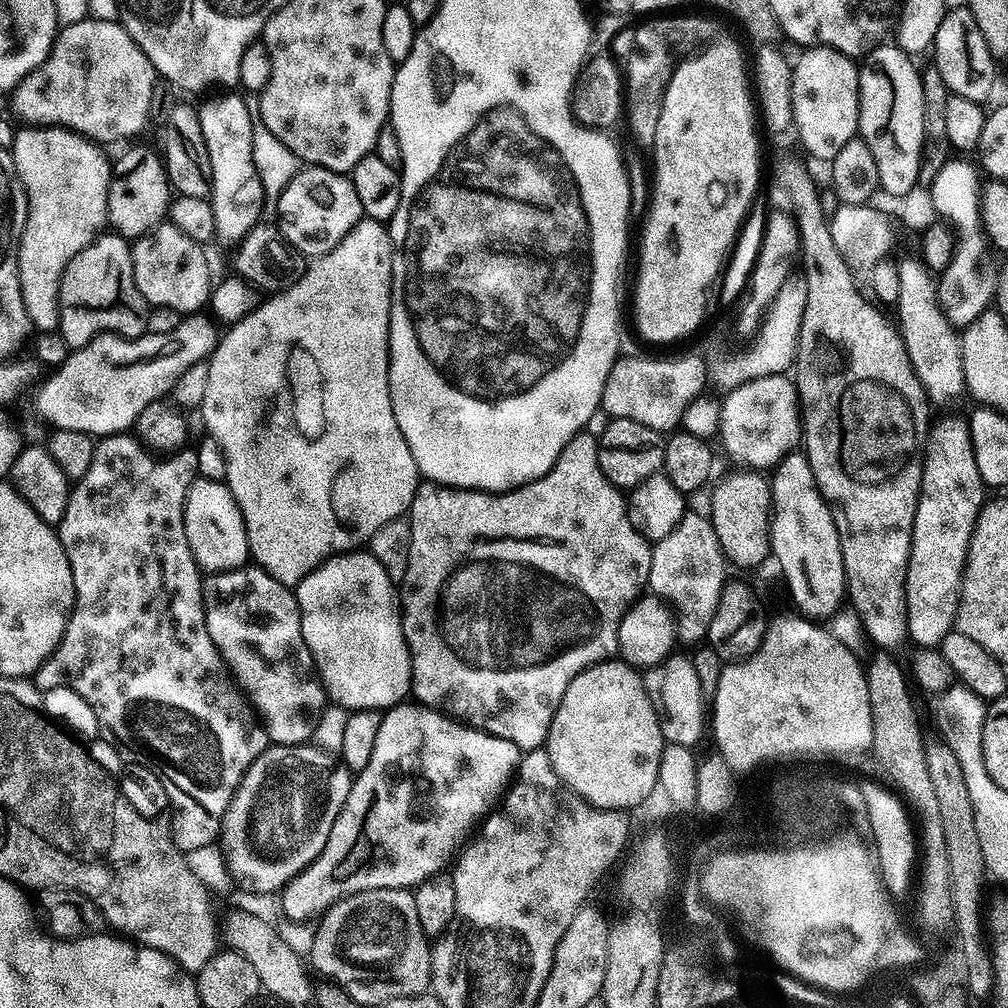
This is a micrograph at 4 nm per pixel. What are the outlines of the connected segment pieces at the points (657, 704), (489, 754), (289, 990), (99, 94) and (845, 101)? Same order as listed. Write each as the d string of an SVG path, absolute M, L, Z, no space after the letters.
M668 656L660 664L643 673L646 694L656 711L660 729L669 744L695 749L696 743L706 736L706 701L702 698L702 685L698 682L698 670L694 670L692 656Z
M419 702L408 703L396 704L381 715L370 762L366 762L366 770L355 773L346 802L334 826L330 826L326 846L322 846L318 858L307 864L279 893L280 908L290 919L319 917L337 900L366 890L412 890L423 880L443 873L465 847L477 825L501 803L511 785L522 755L521 748L514 746L514 742L506 742L506 738L498 738L482 728L470 728Z
M232 912L222 920L222 936L228 939L227 947L233 952L241 952L258 970L260 986L276 1000L284 1004L310 1004L314 996L314 984L311 984L300 956L276 933L276 928L268 920L255 916L252 912Z
M93 18L83 20L82 22L74 22L73 24L63 25L57 31L56 40L52 44L50 54L44 61L34 70L30 70L30 74L26 74L26 78L22 78L20 83L12 89L10 93L10 108L14 113L15 119L23 122L28 126L55 126L58 128L66 128L69 132L78 132L81 136L87 136L93 142L99 142L101 145L108 144L111 140L124 140L127 136L136 136L144 128L144 123L149 123L149 112L151 110L151 94L154 86L158 81L158 73L156 68L150 62L150 58L146 58L146 54L134 42L134 38L130 38L130 34L125 30L123 24L112 21L100 21Z
M804 48L801 51L801 56L794 60L792 64L792 123L794 125L794 132L800 135L800 144L805 148L803 151L809 157L817 156L818 159L824 162L830 162L838 154L838 150L842 150L842 146L846 146L846 142L850 142L857 135L860 126L860 69L857 61L850 56L843 56L838 50L833 48Z

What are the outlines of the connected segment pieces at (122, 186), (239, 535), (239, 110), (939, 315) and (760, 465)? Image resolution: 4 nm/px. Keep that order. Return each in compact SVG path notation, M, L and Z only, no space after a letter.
M128 148L111 165L112 177L108 183L108 224L115 235L139 238L165 223L168 205L174 199L174 189L168 179L168 169L162 156L152 148Z
M197 478L192 481L184 503L186 542L194 554L197 566L205 573L233 572L249 563L248 535L242 510L232 497L227 483Z
M216 94L213 100L199 105L202 138L208 147L212 187L210 199L214 210L215 239L224 244L239 245L255 224L261 223L264 212L264 187L258 178L252 153L252 123L243 95Z
M901 259L896 265L900 289L894 312L900 315L898 327L906 346L906 354L928 394L929 401L936 402L943 396L963 397L966 389L960 353L961 337L940 308L940 301L936 295L937 281L933 273L919 259L916 260Z
M781 374L778 376L763 376L746 384L731 389L728 397L723 397L720 409L720 430L718 440L724 443L724 448L734 459L744 462L754 470L772 470L788 455L789 452L797 451L798 444L792 441L792 420L794 424L794 393L796 381L791 375Z

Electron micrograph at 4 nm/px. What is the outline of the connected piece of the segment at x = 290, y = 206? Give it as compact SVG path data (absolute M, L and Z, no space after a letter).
M315 166L301 167L275 204L277 214L284 219L284 224L279 225L280 233L305 258L324 256L334 250L364 216L358 190L354 190L351 179L345 173Z

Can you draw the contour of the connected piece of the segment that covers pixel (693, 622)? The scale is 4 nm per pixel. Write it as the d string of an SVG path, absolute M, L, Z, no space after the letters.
M685 511L684 517L666 538L652 544L648 588L672 610L676 639L681 645L700 646L707 641L710 622L718 610L718 598L726 583L726 561L711 519L700 512Z

